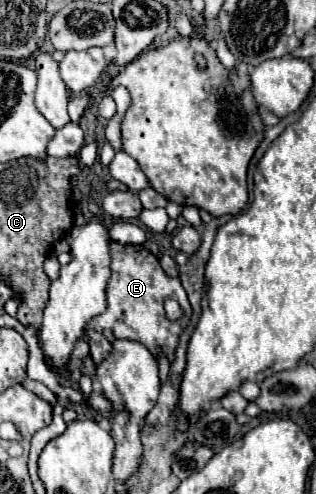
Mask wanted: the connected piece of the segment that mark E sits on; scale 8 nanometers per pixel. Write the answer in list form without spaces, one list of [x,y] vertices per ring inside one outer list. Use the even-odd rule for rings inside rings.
[[[111,241],[111,279],[107,285],[107,311],[97,315],[85,329],[91,345],[91,357],[99,365],[111,351],[111,343],[105,339],[103,331],[109,329],[117,339],[131,339],[143,343],[153,355],[159,355],[165,351],[169,361],[175,355],[175,347],[179,343],[181,331],[189,325],[191,319],[191,305],[187,299],[185,289],[181,287],[181,281],[175,277],[167,277],[165,271],[159,265],[159,259],[143,245],[119,245]],[[165,299],[175,299],[185,315],[177,321],[169,321],[165,317],[163,303]]]

